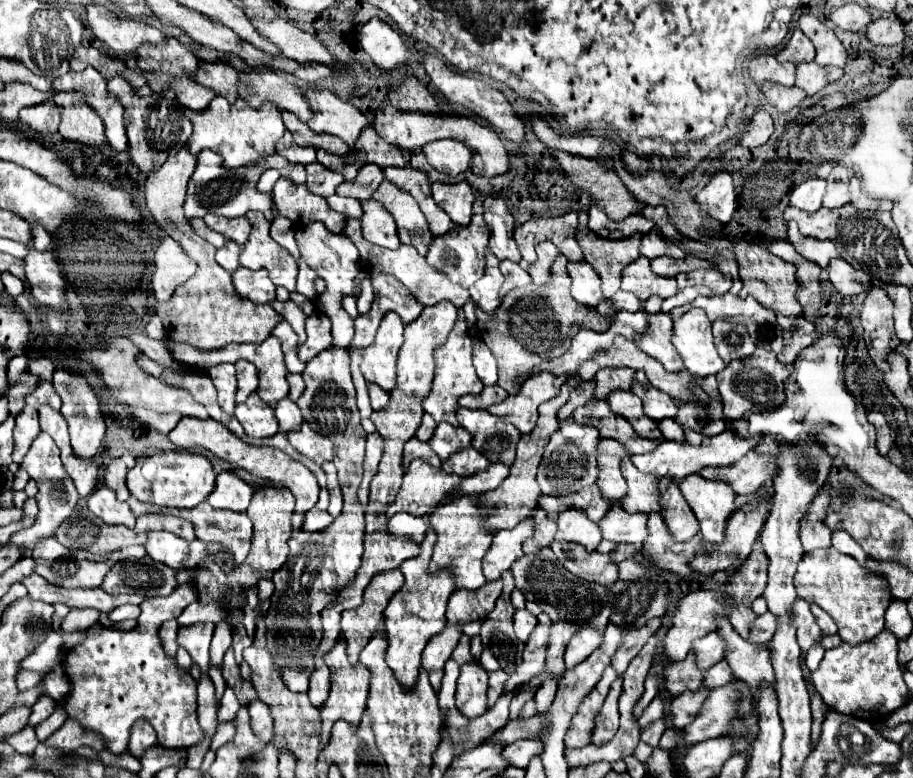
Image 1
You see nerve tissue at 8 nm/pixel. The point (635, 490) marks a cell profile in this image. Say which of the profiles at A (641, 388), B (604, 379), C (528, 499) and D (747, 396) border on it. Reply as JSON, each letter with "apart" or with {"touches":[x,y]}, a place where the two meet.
{"A":"apart","B":"apart","C":"apart","D":"apart"}

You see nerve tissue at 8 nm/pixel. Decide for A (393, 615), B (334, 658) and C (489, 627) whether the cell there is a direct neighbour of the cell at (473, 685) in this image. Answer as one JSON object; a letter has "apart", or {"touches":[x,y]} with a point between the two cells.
{"A":"apart","B":"apart","C":{"touches":[483,667]}}

